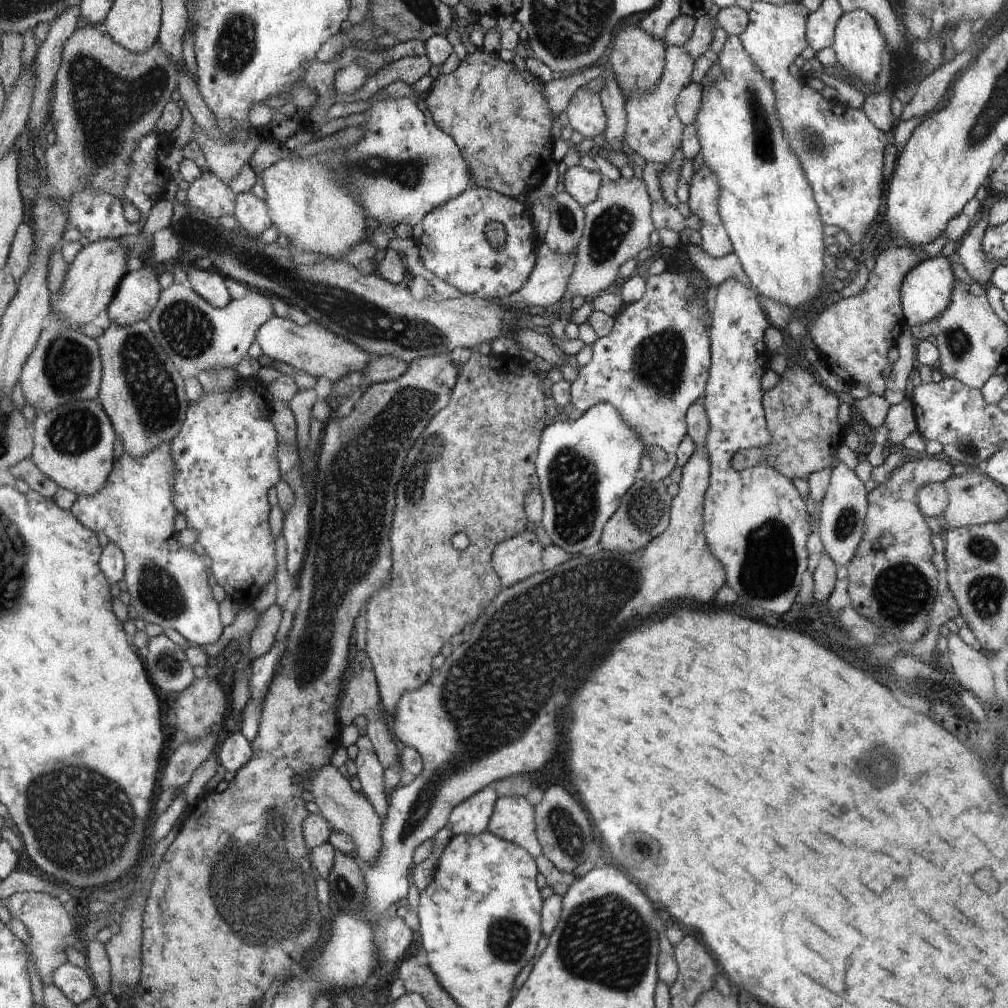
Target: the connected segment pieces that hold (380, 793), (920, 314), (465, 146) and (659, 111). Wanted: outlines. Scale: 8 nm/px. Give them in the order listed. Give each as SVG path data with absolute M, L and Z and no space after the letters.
M360 736L355 743L358 747L355 765L357 768L357 779L365 797L371 802L374 810L383 821L386 818L389 794L384 790L383 774L385 768L379 763L379 758L374 752L370 739Z
M946 257L926 258L918 266L913 266L905 275L901 284L900 300L903 308L904 324L913 327L936 318L946 310L951 294L956 288L950 262Z
M482 48L475 54L468 53L454 72L441 73L434 80L424 95L424 102L434 122L458 145L460 154L471 168L475 185L497 190L502 196L514 199L544 183L553 160L554 139L551 135L553 116L542 96L541 86L542 82L528 70L518 70L512 62L507 63L498 54L487 53Z
M620 26L617 29L615 34L614 46L612 46L612 52L610 52L610 64L612 64L612 72L615 76L616 82L618 86L621 88L621 93L623 94L623 98L625 100L625 111L627 112L627 127L625 130L625 141L630 148L632 148L633 152L639 154L644 158L644 160L648 160L650 162L670 162L671 158L673 157L674 152L681 148L681 138L682 138L682 131L685 127L683 122L678 118L676 114L676 103L677 103L677 96L680 94L680 91L685 87L692 83L692 72L694 72L694 62L695 60L684 50L684 47L678 45L669 45L667 46L666 42L659 41L657 38L651 37L647 35L645 31L641 29L636 29L631 26Z

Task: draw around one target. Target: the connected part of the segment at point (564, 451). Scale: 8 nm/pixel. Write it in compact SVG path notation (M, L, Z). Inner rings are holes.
M609 402L598 403L591 406L577 420L569 421L567 418L565 421L555 421L554 424L550 424L543 428L543 431L541 432L539 453L535 460L537 477L539 478L539 490L543 496L543 517L541 525L544 527L544 530L546 530L548 536L550 536L556 546L559 546L561 549L564 549L566 552L572 553L575 556L580 554L585 548L594 546L596 542L601 542L604 525L618 510L623 494L626 494L626 491L630 490L630 487L636 480L636 473L641 470L640 465L644 446L645 444L638 432L631 429L630 426L627 425L626 421L623 421L623 416L619 413L619 410L616 410Z

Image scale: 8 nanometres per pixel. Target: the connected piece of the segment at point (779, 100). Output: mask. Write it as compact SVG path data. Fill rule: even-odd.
M752 1L752 9L750 12L747 12L749 16L749 23L746 27L746 30L739 36L742 41L743 47L745 51L750 55L751 61L755 64L755 66L763 72L764 78L767 81L770 81L771 87L773 88L776 100L775 100L775 110L777 111L777 117L779 123L781 124L783 133L785 134L786 140L789 142L789 147L796 155L796 158L800 161L802 170L804 174L807 176L808 182L813 190L814 200L818 205L820 212L820 218L824 225L834 224L842 228L842 230L848 233L850 236L850 240L852 244L859 243L864 234L870 227L870 223L874 218L876 218L876 214L878 214L878 210L880 210L880 199L881 199L881 182L882 182L882 166L884 166L883 158L884 158L884 150L886 150L886 146L888 146L888 137L886 137L886 133L879 129L869 118L866 116L866 113L862 109L853 109L848 105L844 105L838 101L826 100L822 97L822 93L820 91L816 91L814 88L810 87L807 82L798 78L797 76L793 76L788 71L788 67L795 62L797 56L802 54L802 50L806 48L809 44L807 43L806 36L806 23L807 16L809 15L809 10L801 3L801 1L789 2L783 5L773 5L770 3L765 3L764 1Z

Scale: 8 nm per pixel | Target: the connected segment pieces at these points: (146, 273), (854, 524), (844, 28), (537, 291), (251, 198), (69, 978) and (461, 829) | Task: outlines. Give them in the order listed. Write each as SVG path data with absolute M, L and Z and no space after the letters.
M152 268L127 272L108 305L108 318L119 327L146 321L159 299L159 276Z
M840 462L832 469L819 514L819 537L824 546L824 552L835 562L836 566L847 565L856 554L858 545L863 538L867 506L864 483L852 469Z
M864 9L849 10L838 19L835 26L834 44L831 46L837 56L837 61L850 76L862 84L866 92L874 88L878 73L882 70L882 50L887 42L879 31L877 22Z
M544 242L538 244L535 267L528 280L508 299L516 306L550 307L556 304L566 292L576 261L576 251L563 255L550 250Z
M251 191L237 195L233 215L238 220L238 229L251 237L260 238L264 230L271 226L266 201L256 197Z
M69 962L60 965L52 978L57 989L76 1006L97 995L95 984L86 971Z
M492 785L463 800L450 813L448 828L455 835L479 835L487 830L498 796Z

